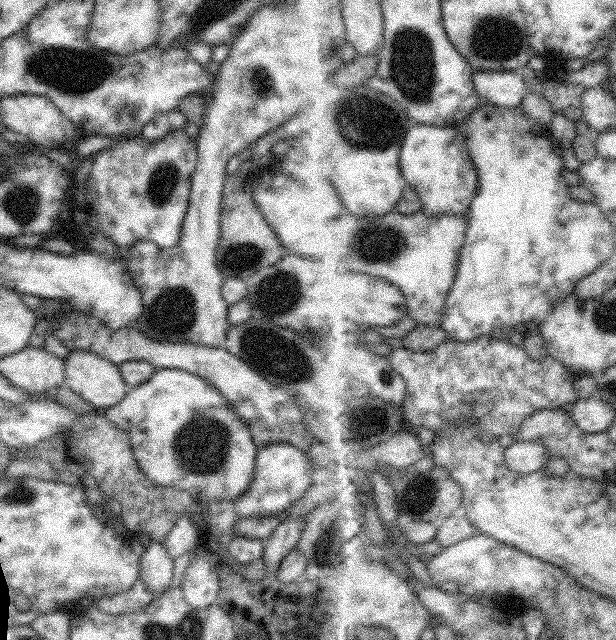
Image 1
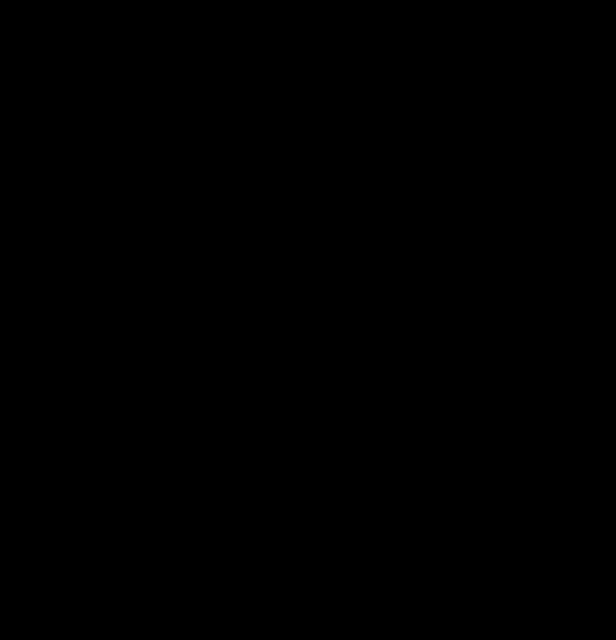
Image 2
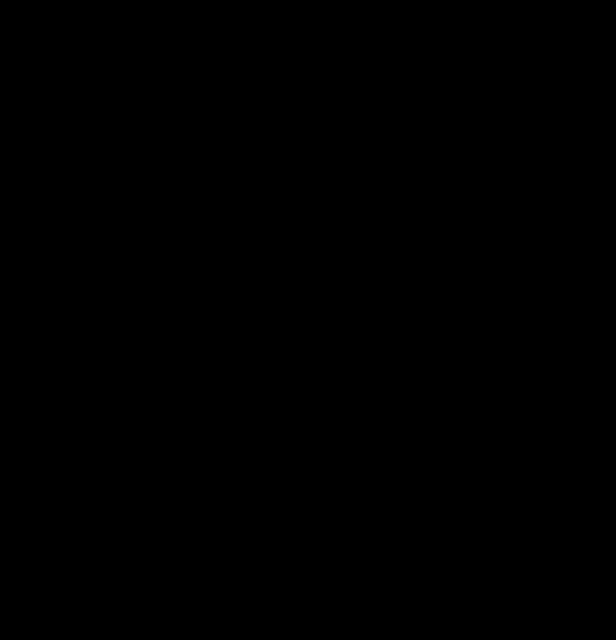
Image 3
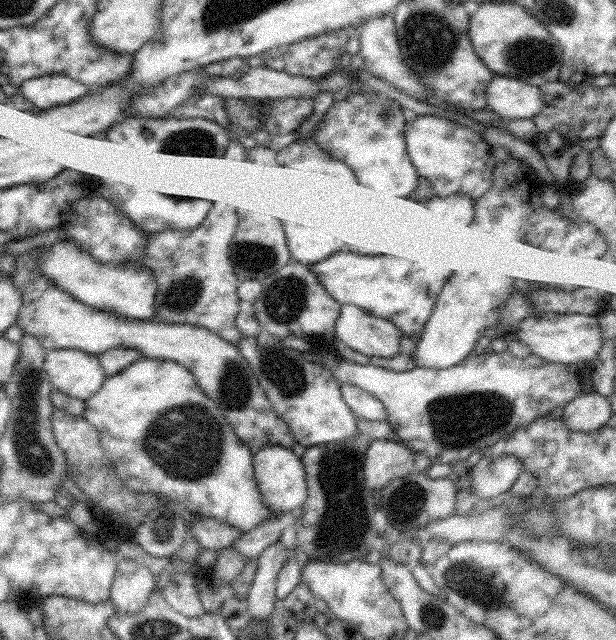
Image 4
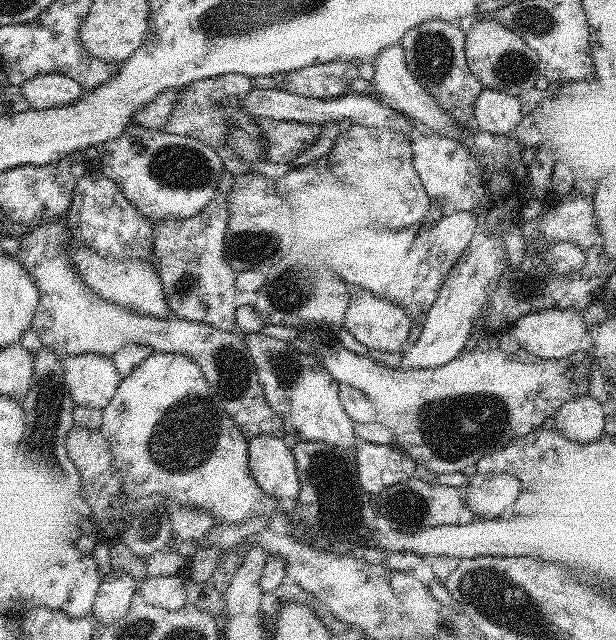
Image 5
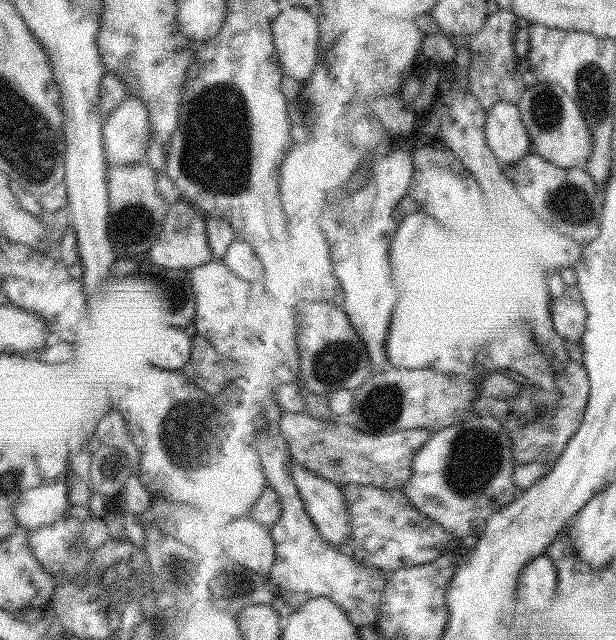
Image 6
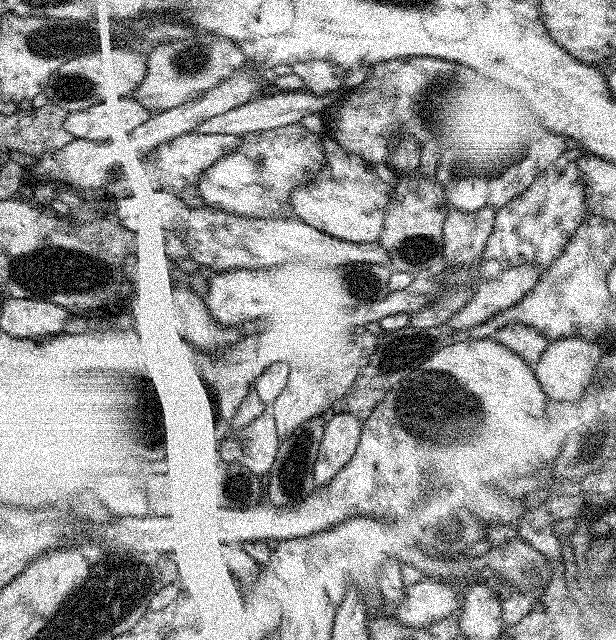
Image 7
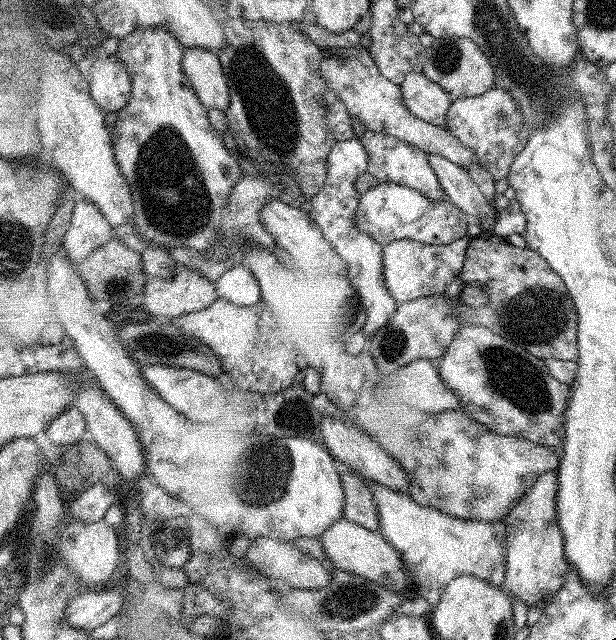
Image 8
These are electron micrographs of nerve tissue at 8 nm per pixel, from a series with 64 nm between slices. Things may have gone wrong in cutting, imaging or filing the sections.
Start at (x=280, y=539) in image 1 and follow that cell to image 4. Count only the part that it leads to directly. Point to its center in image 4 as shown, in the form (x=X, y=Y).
(x=262, y=599)

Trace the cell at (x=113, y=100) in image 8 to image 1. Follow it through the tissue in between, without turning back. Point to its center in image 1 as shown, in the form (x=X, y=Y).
(x=591, y=416)

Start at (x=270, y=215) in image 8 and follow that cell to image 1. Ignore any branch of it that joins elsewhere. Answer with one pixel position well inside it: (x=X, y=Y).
(x=370, y=301)

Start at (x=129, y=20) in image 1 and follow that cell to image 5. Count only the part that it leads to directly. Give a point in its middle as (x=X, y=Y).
(x=120, y=17)

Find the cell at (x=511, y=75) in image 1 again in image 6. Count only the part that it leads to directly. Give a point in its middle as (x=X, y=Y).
(x=506, y=136)

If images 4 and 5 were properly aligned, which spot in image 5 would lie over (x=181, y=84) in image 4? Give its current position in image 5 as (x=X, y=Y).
(x=173, y=94)

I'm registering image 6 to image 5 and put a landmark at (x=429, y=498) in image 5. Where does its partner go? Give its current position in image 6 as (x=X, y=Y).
(x=140, y=198)

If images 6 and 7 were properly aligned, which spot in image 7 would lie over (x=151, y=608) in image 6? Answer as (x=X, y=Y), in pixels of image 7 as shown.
(x=606, y=495)

